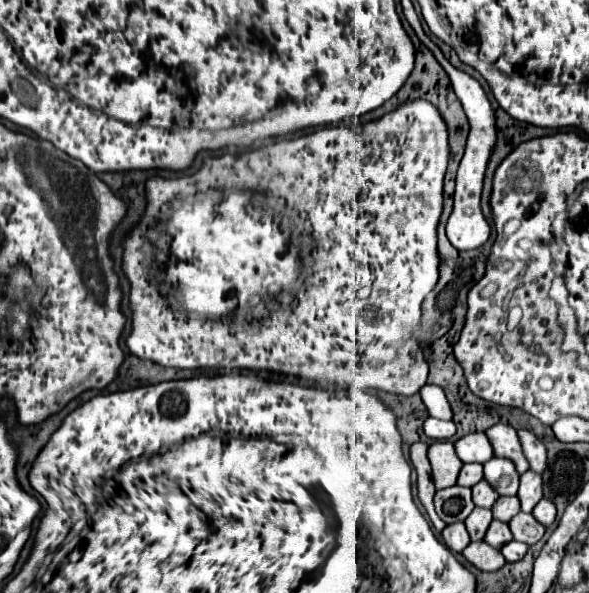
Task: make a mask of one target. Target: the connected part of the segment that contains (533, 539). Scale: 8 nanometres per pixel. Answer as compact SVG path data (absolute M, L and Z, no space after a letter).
M519 513L519 515L515 515L509 521L509 527L513 531L513 537L517 541L527 543L527 545L535 545L545 535L545 527L531 513Z

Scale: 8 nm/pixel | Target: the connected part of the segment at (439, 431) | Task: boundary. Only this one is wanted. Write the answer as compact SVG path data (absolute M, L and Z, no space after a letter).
M429 417L425 421L423 429L425 429L425 435L431 439L451 439L457 431L453 421L441 421L441 419L433 419L433 417Z

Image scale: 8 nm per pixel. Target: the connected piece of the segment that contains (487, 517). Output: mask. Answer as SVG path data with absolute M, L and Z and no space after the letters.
M475 507L473 513L465 519L465 525L467 525L467 531L471 535L471 541L481 541L485 537L485 533L487 533L487 527L489 527L491 521L493 521L491 509Z

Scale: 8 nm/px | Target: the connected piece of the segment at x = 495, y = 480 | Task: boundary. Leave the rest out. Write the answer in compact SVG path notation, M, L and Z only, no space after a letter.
M493 457L485 465L485 481L499 493L499 495L515 495L519 489L519 473L513 461L503 457Z

